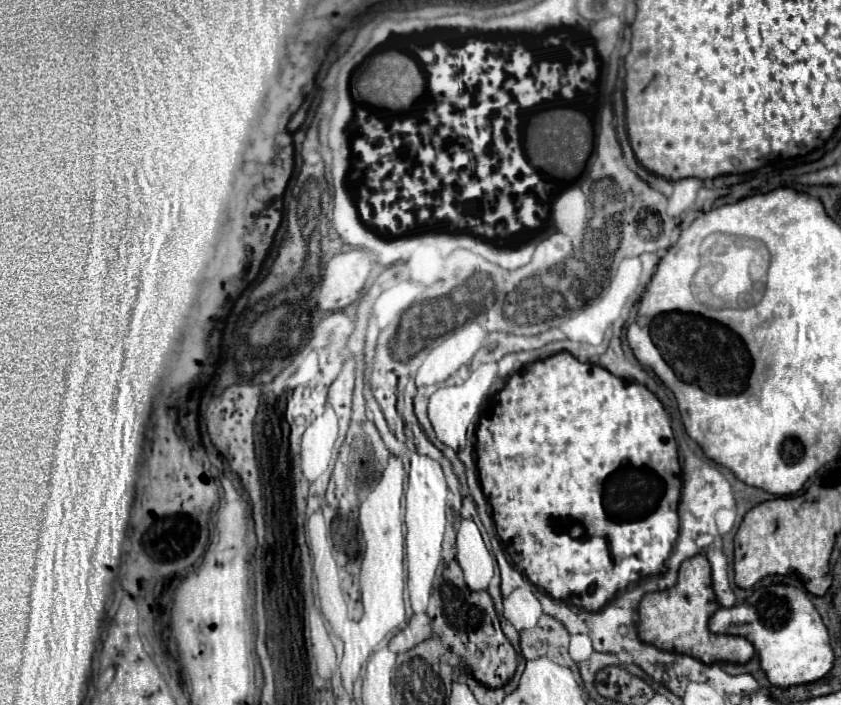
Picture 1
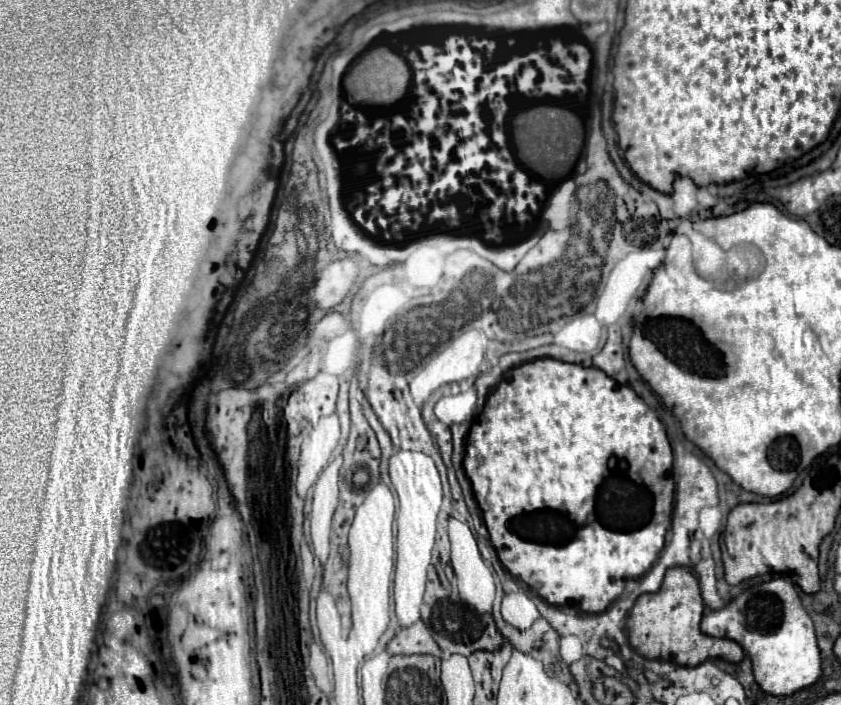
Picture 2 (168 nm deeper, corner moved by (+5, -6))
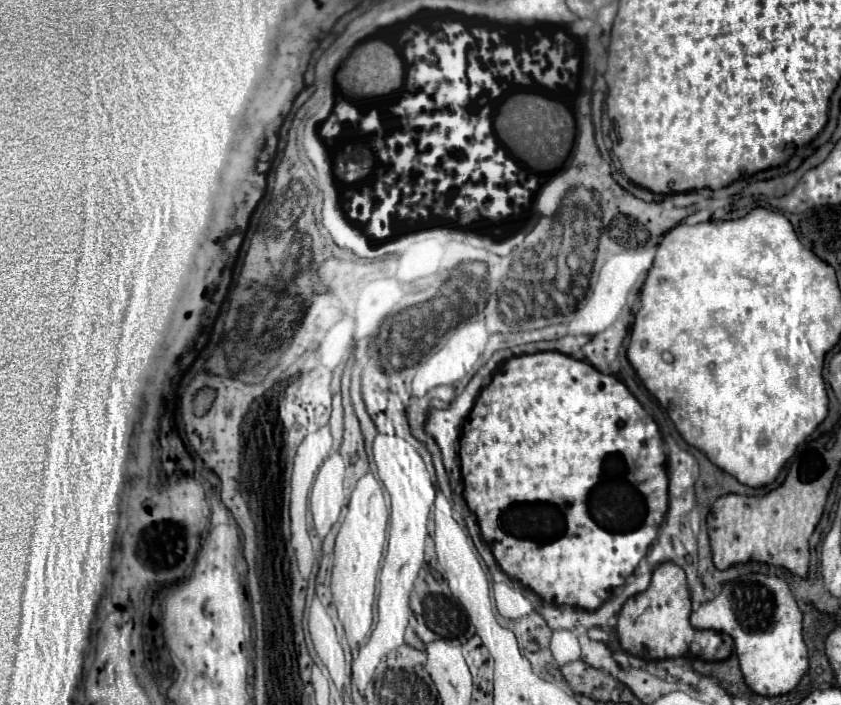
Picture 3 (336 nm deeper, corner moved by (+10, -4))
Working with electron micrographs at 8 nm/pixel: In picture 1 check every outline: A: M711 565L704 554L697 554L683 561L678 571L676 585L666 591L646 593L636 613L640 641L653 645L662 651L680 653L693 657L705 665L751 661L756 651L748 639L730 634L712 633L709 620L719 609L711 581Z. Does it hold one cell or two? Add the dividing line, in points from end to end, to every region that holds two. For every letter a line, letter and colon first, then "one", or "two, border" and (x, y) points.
A: one

